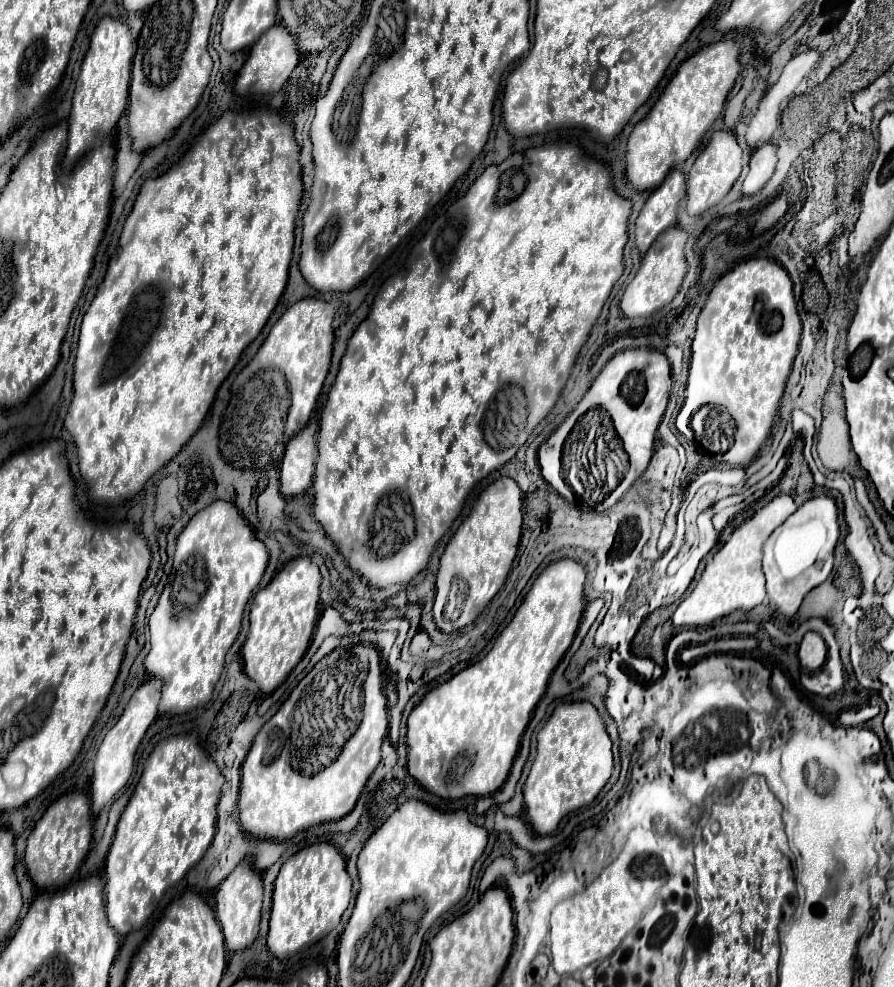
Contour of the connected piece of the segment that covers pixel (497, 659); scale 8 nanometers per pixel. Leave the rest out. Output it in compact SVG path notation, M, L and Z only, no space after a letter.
M579 561L549 563L493 649L469 669L431 689L411 711L407 771L429 793L459 799L467 795L485 797L501 789L531 713L579 627L585 609L585 575L585 565Z

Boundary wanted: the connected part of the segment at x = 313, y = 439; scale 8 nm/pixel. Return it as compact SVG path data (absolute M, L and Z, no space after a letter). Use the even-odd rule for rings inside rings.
M309 423L291 443L281 461L281 495L295 497L309 489L317 461L317 425Z

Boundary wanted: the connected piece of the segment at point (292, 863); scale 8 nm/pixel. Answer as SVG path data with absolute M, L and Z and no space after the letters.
M331 843L301 849L283 863L275 881L267 935L269 951L279 959L287 959L303 945L317 943L339 925L349 901L351 877L345 871L343 855Z

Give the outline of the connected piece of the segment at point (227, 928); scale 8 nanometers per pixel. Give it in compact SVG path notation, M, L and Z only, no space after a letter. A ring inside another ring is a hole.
M245 859L235 871L221 883L217 891L217 919L225 933L225 945L229 951L241 951L253 945L259 935L259 919L261 919L261 903L263 903L263 881L261 875L251 867L251 861Z

